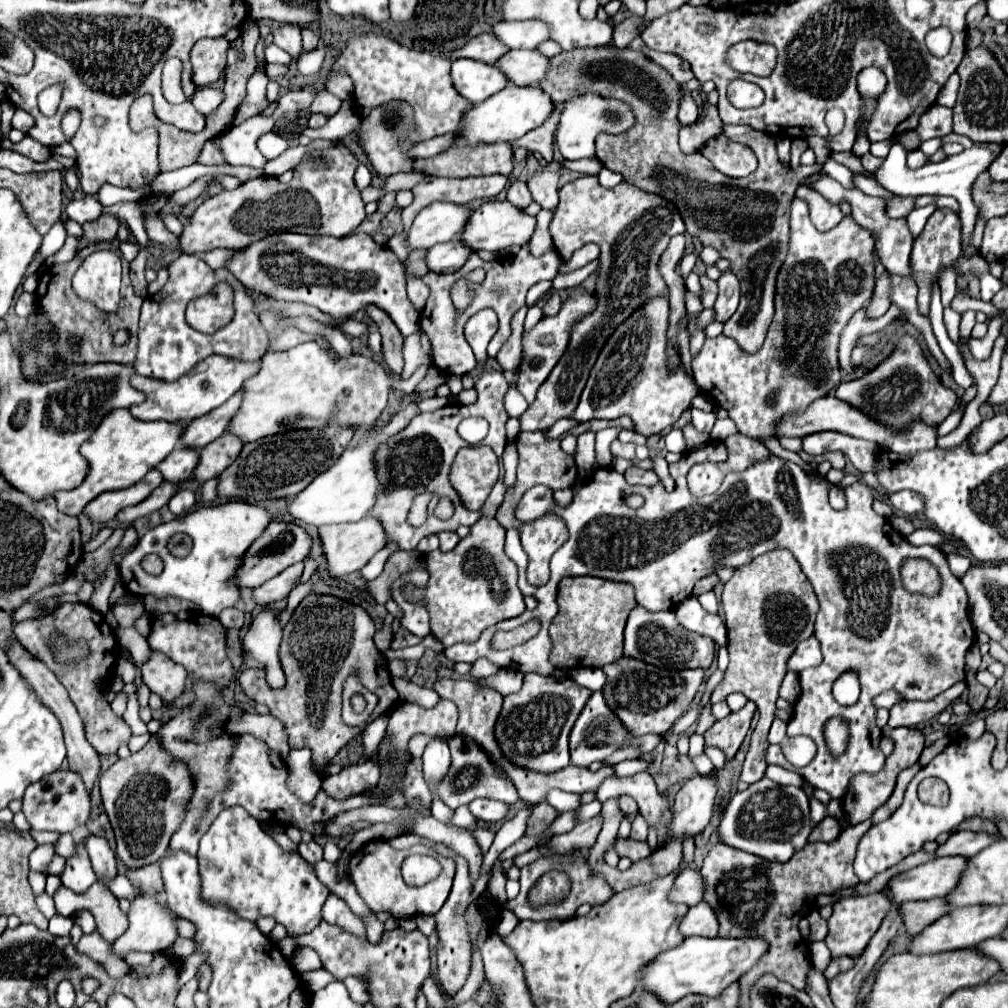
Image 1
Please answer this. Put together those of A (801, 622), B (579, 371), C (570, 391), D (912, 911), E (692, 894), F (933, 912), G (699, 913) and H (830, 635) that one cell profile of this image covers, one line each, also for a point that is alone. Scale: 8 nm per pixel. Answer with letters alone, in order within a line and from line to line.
A
B C
D F
E
G
H

